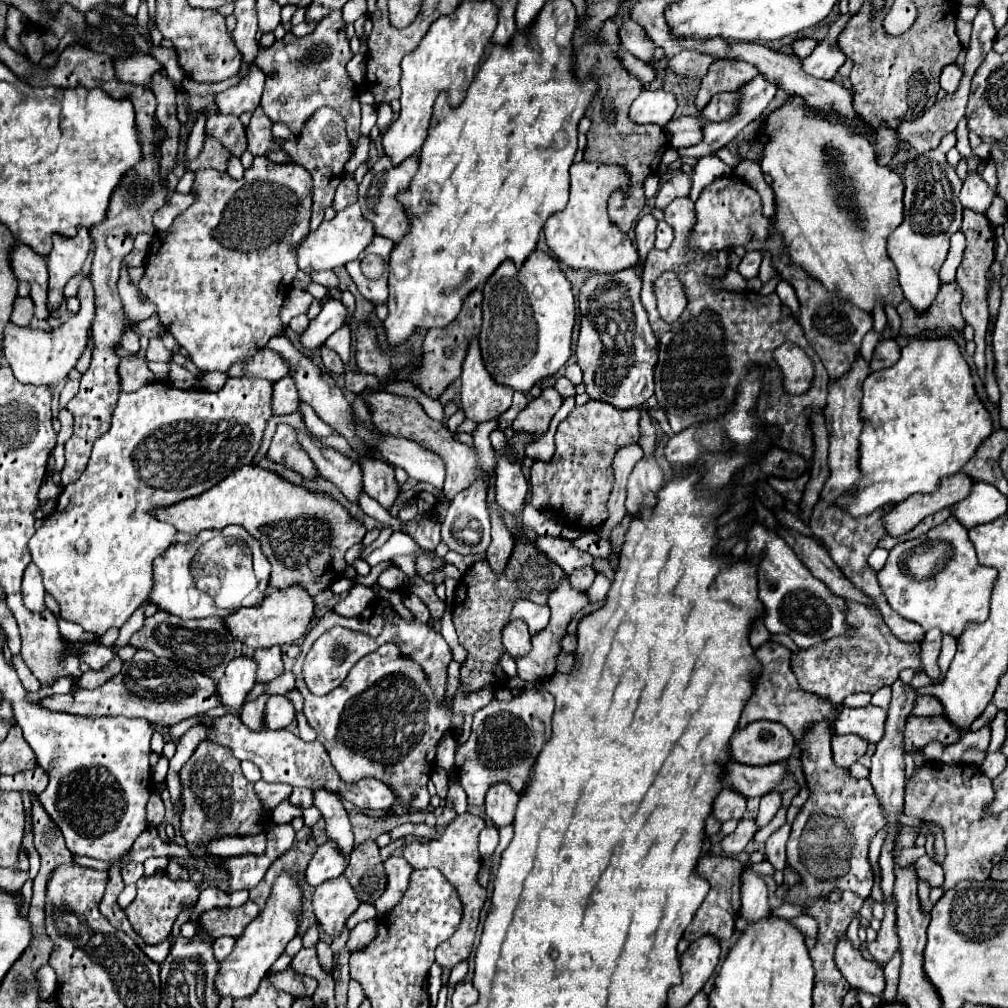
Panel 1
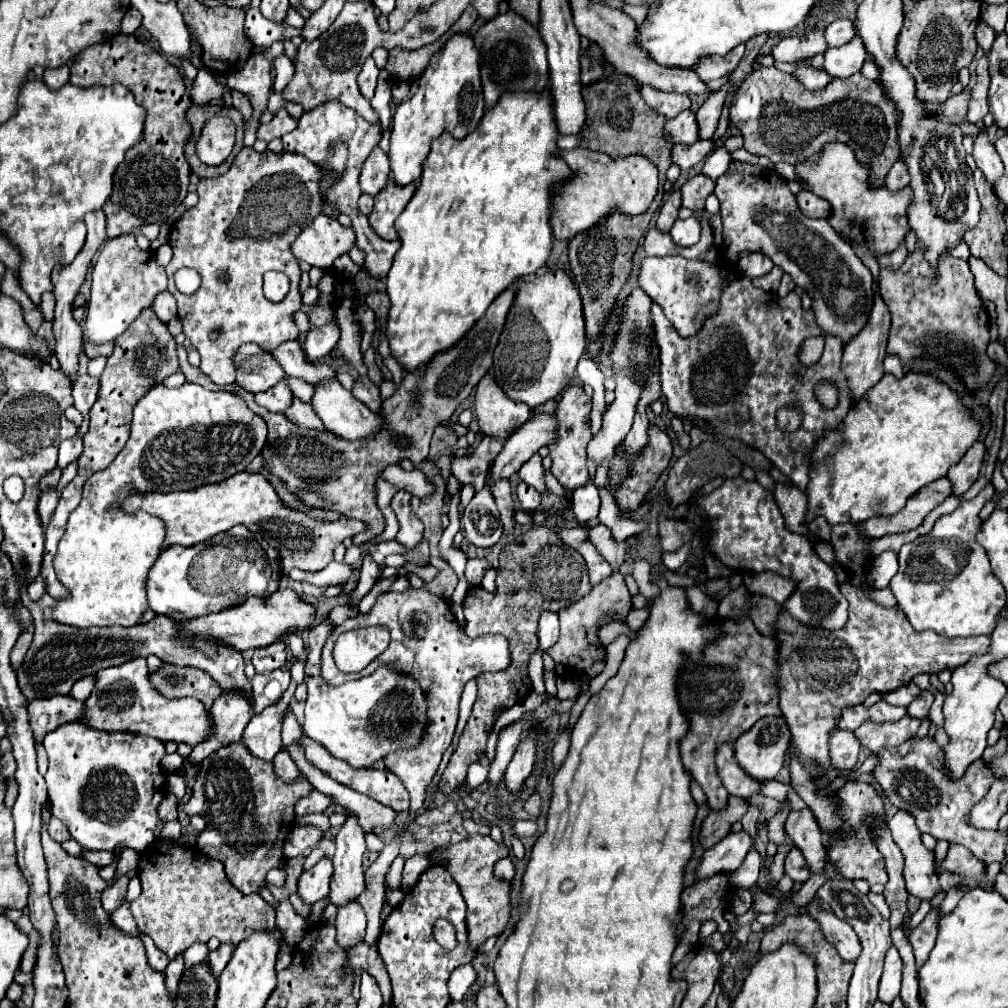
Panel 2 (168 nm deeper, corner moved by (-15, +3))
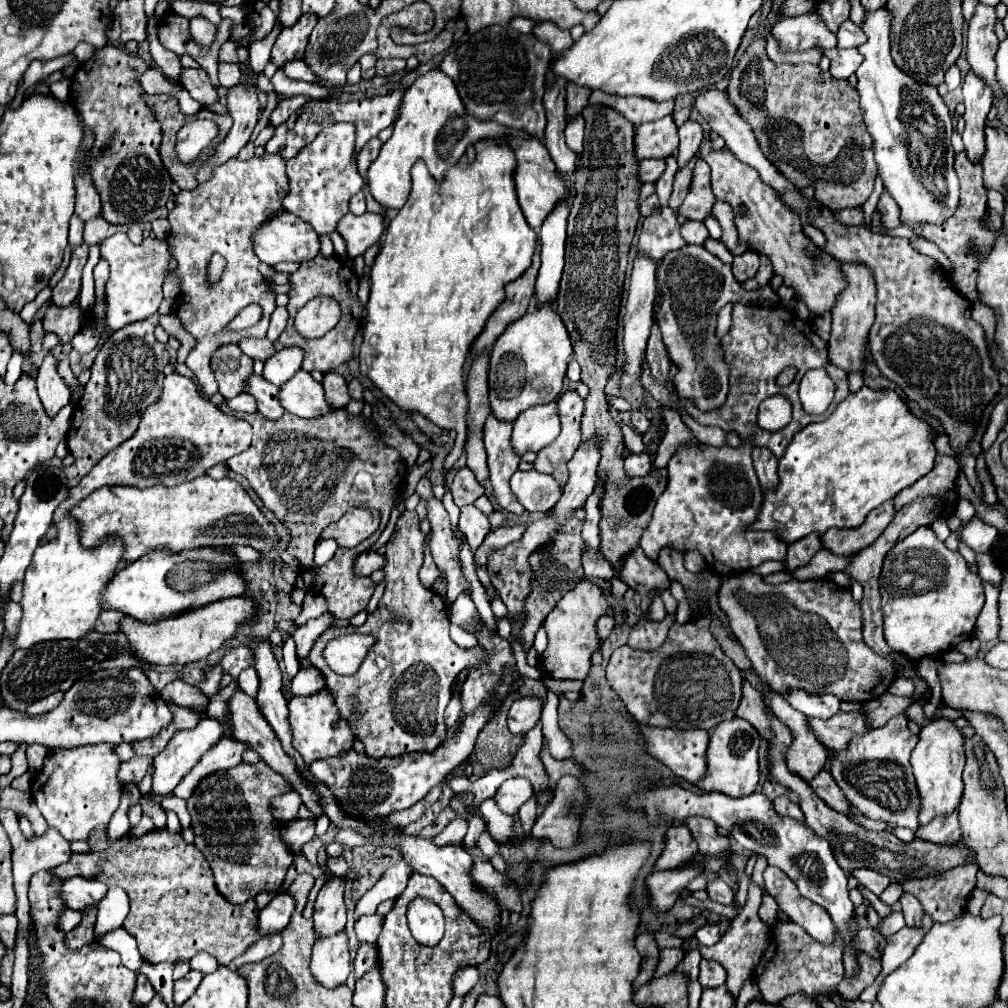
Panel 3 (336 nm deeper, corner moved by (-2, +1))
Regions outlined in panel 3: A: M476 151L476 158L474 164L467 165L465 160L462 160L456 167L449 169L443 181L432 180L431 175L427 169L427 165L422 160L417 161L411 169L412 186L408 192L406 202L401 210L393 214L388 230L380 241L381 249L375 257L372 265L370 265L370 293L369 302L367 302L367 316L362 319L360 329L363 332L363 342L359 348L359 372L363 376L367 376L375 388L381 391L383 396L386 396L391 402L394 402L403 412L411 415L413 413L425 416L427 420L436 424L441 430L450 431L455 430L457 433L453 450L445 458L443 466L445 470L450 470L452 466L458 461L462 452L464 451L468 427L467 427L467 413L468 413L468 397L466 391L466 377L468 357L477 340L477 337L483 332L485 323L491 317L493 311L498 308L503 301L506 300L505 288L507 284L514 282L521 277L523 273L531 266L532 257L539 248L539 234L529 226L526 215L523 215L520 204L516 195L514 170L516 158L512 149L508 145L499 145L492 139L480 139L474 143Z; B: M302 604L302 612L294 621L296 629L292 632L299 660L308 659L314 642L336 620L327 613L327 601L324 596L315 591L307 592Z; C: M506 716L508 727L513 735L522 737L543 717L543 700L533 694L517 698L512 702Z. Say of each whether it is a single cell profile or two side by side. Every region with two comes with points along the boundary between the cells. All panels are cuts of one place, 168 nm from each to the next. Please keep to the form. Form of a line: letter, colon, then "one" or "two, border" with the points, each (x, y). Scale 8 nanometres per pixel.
A: one
B: two, border (326, 613), (307, 619), (296, 627)
C: one

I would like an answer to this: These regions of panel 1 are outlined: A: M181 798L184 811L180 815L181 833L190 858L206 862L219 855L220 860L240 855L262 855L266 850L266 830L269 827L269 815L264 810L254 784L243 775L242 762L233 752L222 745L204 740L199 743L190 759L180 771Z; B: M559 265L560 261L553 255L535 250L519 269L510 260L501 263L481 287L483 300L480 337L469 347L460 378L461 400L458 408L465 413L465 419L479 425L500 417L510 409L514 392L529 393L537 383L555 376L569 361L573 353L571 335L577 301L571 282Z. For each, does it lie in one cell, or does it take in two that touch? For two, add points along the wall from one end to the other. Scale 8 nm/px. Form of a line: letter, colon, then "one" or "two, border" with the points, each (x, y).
A: two, border (265, 832), (252, 835), (225, 835), (215, 838), (205, 846), (205, 849), (213, 857)
B: two, border (478, 340), (484, 369), (498, 384), (509, 386), (514, 391)

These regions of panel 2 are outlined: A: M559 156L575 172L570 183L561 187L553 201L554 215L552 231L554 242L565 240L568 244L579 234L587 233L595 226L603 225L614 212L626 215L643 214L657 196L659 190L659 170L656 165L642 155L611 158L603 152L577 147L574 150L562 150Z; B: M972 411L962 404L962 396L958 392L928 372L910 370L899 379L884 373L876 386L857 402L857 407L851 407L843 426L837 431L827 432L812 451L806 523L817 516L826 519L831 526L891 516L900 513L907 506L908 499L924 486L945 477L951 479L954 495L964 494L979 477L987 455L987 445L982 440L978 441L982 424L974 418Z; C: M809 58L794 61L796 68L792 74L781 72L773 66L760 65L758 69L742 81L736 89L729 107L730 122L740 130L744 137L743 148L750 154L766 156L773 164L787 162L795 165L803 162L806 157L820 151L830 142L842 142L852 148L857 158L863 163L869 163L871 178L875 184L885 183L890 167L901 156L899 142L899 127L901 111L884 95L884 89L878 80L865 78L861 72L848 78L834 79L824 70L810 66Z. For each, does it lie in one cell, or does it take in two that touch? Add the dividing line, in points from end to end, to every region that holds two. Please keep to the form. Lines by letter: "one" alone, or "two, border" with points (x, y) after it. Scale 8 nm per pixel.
A: one
B: two, border (978, 442), (976, 441), (966, 451), (946, 473), (947, 476)
C: two, border (791, 74), (806, 89), (822, 88), (835, 79)

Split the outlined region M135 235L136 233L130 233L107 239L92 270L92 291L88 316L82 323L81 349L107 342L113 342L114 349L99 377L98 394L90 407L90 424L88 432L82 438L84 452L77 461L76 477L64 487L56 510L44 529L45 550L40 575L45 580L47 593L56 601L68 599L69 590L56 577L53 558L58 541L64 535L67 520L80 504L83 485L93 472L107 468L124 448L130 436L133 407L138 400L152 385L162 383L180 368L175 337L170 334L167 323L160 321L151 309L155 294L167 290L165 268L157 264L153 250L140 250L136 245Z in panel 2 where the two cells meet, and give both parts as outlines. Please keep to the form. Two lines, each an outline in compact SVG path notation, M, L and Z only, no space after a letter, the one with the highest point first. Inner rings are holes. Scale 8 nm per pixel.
M136 233L107 239L101 247L92 270L92 288L88 316L83 321L81 349L89 345L103 345L114 342L120 334L139 316L142 309L151 309L156 293L167 290L167 274L156 262L153 250L140 250L136 245Z
M142 309L127 330L114 339L113 345L112 355L107 358L102 375L99 377L96 400L90 407L90 424L88 424L88 432L82 438L84 452L77 461L76 477L64 487L56 510L44 529L45 550L40 575L45 580L47 593L56 601L68 599L69 590L56 577L53 558L56 554L58 541L64 535L67 520L71 512L80 504L83 485L93 472L107 468L124 448L130 436L133 407L138 400L150 390L152 385L162 383L167 376L174 374L180 368L175 337L170 334L167 323L160 321L152 309Z

